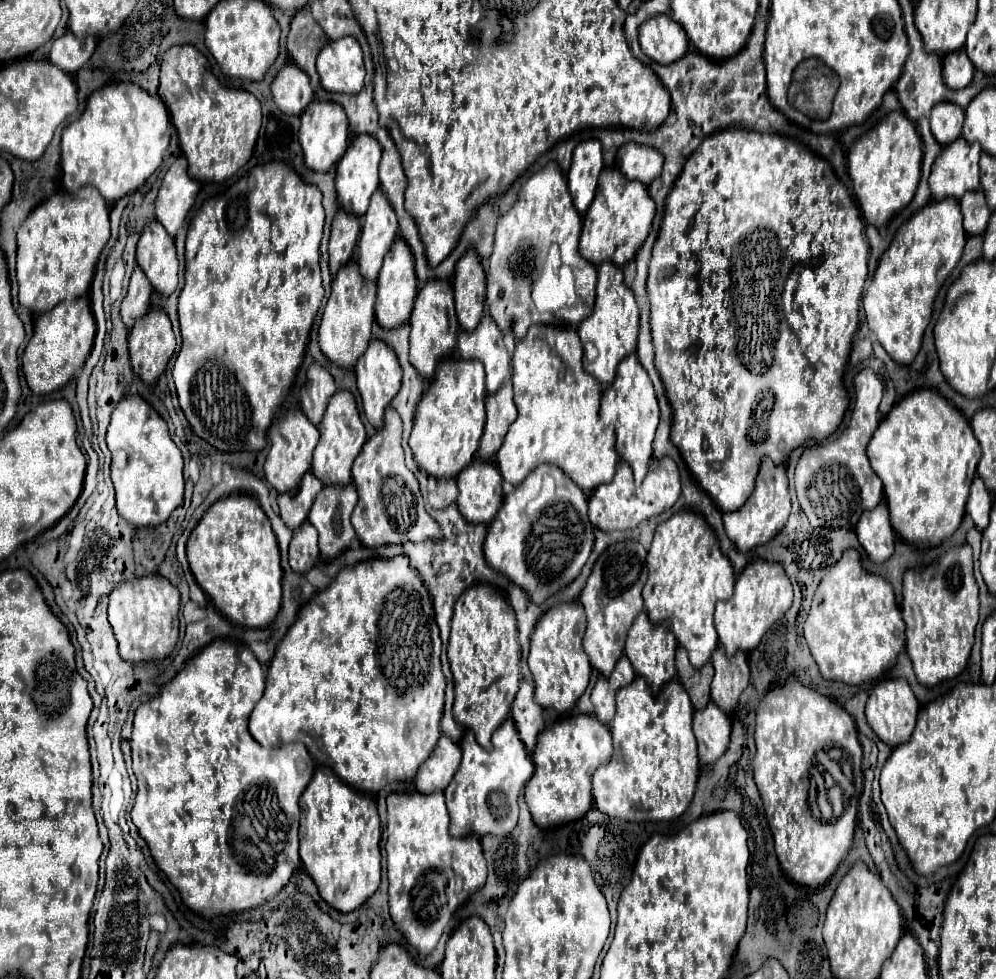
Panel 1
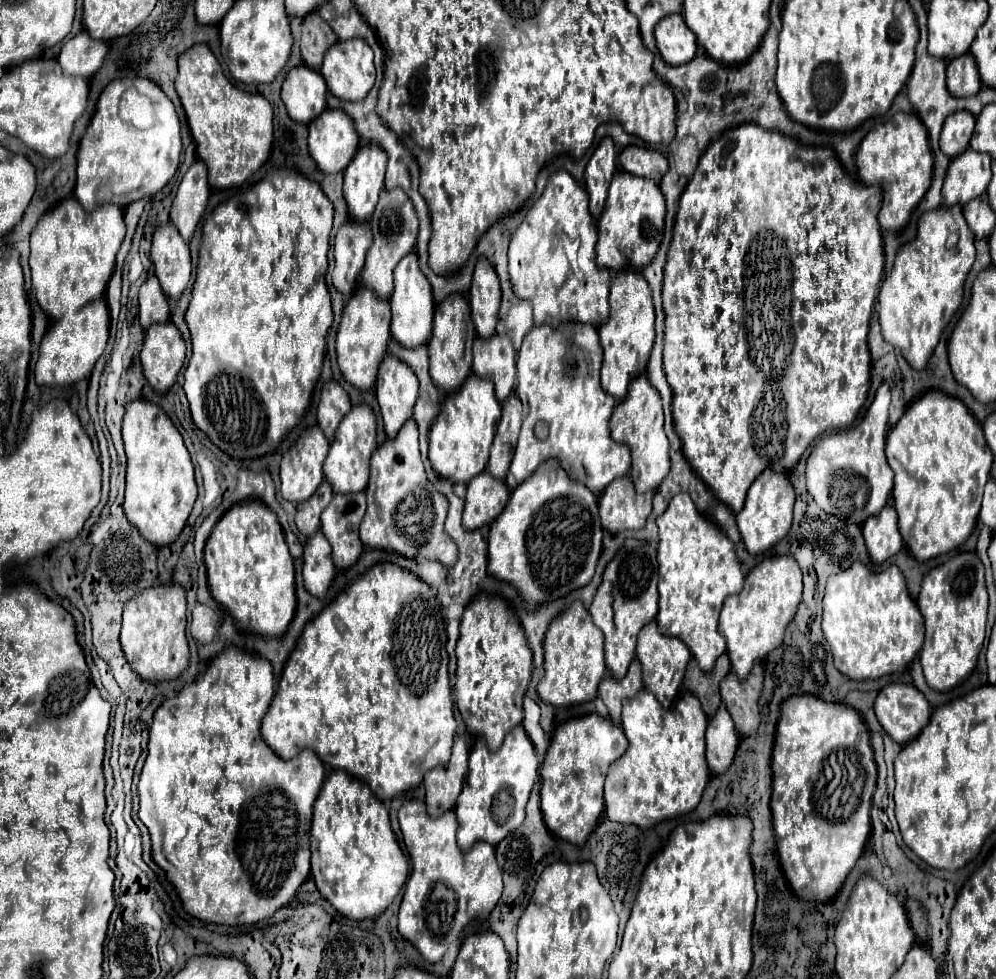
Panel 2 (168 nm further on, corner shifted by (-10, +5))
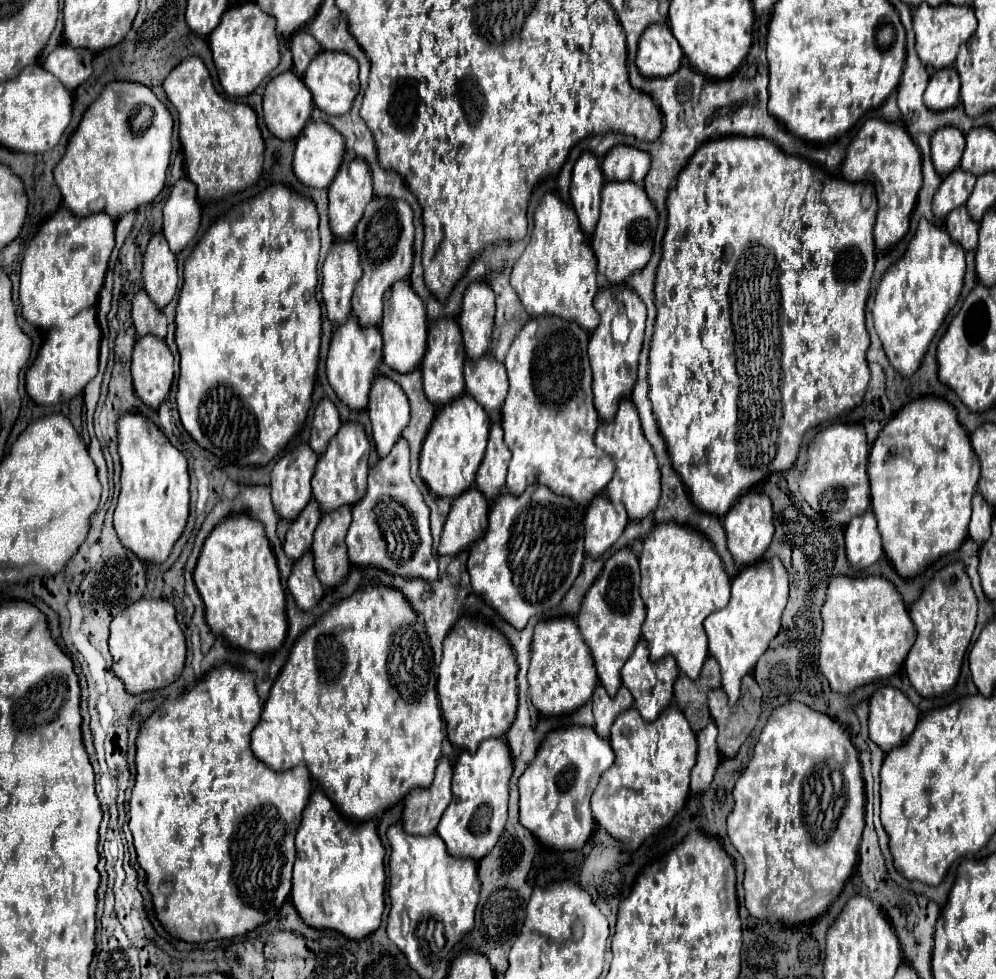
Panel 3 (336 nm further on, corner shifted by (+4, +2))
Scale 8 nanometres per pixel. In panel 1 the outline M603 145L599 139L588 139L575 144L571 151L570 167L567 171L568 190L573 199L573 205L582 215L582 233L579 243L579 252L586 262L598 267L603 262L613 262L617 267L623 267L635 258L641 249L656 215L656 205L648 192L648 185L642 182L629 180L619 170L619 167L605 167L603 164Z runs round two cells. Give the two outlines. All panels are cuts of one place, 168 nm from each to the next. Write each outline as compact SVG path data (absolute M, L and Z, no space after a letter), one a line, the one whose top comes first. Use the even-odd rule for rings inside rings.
M588 139L575 144L567 171L568 190L573 205L580 215L586 214L597 191L598 179L604 169L603 145L599 139Z
M605 167L598 179L595 197L582 217L579 252L586 262L598 267L603 262L613 262L623 267L635 258L651 231L656 205L648 192L648 185L629 180L619 167Z

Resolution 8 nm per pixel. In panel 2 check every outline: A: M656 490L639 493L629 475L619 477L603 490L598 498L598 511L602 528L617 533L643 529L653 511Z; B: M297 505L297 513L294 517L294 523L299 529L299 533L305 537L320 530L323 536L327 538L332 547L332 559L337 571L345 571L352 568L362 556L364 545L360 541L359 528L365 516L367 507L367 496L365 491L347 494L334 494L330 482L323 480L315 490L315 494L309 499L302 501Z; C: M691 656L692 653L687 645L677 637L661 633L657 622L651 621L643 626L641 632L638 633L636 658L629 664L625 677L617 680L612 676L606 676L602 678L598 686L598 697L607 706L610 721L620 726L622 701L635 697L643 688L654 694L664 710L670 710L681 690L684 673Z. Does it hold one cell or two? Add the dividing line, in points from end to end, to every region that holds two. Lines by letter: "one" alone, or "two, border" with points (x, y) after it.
A: one
B: two, border (334, 494), (321, 512), (319, 517), (320, 529)
C: two, border (636, 657), (640, 663), (644, 687)

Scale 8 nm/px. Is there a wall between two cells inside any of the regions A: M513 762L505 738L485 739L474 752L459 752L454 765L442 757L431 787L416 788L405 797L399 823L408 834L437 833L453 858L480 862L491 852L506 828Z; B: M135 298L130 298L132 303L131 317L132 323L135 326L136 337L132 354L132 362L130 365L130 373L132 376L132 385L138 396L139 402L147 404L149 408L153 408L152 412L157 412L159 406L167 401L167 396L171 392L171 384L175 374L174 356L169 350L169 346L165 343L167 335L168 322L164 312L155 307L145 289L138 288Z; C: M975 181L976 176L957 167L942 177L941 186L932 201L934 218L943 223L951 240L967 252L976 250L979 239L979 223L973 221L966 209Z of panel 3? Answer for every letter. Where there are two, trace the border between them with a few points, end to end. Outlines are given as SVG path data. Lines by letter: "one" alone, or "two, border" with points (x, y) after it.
A: two, border (453, 765), (451, 798), (436, 825), (436, 832)
B: two, border (138, 338), (142, 335), (152, 334), (163, 339)
C: two, border (965, 205), (955, 207), (945, 217), (943, 222)

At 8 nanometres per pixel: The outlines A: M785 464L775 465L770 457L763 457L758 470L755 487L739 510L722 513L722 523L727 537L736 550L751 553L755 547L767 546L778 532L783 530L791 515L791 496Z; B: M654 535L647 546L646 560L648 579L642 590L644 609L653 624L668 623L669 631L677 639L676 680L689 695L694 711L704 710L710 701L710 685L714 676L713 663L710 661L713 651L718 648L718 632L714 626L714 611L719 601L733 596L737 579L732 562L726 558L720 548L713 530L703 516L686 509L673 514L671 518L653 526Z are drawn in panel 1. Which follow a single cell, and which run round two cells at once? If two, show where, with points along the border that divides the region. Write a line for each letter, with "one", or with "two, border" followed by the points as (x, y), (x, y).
A: one
B: two, border (678, 645), (686, 651), (689, 662), (695, 668), (711, 662)

